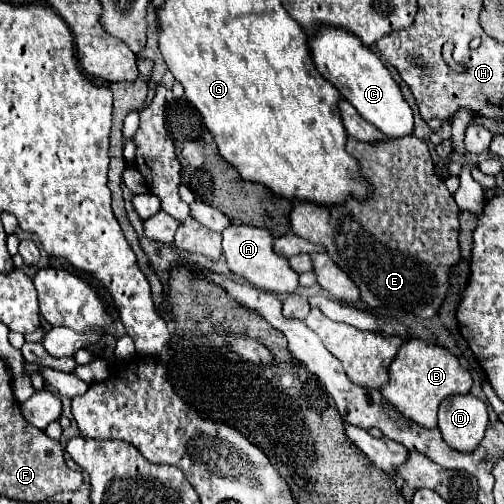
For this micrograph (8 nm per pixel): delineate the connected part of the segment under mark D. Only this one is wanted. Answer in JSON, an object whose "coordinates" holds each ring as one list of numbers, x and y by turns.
{"coordinates":[[473,394,447,396,439,406,439,430,443,440,459,452,473,452,483,440,487,424,487,406]]}

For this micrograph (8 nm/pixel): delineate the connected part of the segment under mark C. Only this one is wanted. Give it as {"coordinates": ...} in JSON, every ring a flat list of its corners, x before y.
{"coordinates":[[323,26,315,34,315,38,309,40,309,48,321,76,327,78,367,122,375,124,375,128,381,130,387,138,403,138,413,134,413,110,407,104,399,84,393,80,391,72,385,68,379,56,371,52,367,46,363,46,363,42,355,34,341,28]]}

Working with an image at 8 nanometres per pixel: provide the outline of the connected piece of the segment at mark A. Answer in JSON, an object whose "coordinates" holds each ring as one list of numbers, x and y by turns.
{"coordinates":[[231,224,229,228,223,230,223,252,225,252,229,268,237,272,239,276,247,278,257,288,263,288,273,294,287,294,287,292,291,294,299,286,299,274,291,270,289,260,273,252,273,234,265,228]]}

